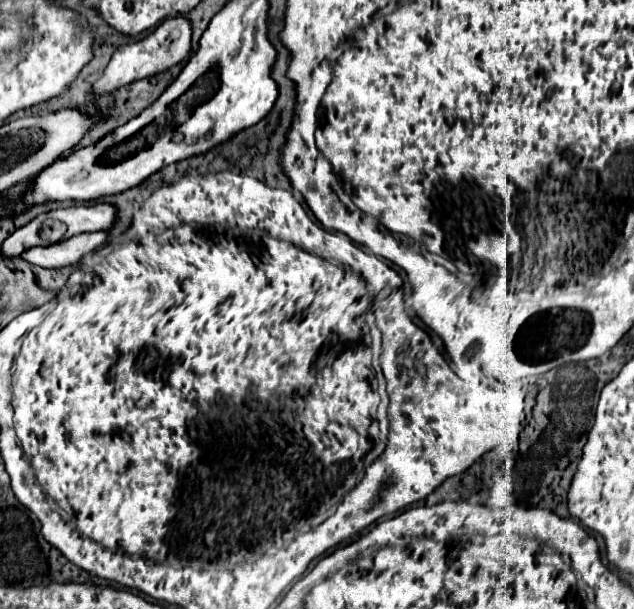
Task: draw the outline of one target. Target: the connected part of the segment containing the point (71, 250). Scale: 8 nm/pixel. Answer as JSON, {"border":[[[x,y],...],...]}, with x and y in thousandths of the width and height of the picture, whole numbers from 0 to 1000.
{"border":[[[167,379],[126,383],[120,389],[110,389],[107,396],[95,396],[95,402],[41,409],[32,422],[60,438],[95,442],[95,438],[107,438],[107,435],[123,435],[132,419],[161,406],[167,399],[167,392],[170,392]]]}

